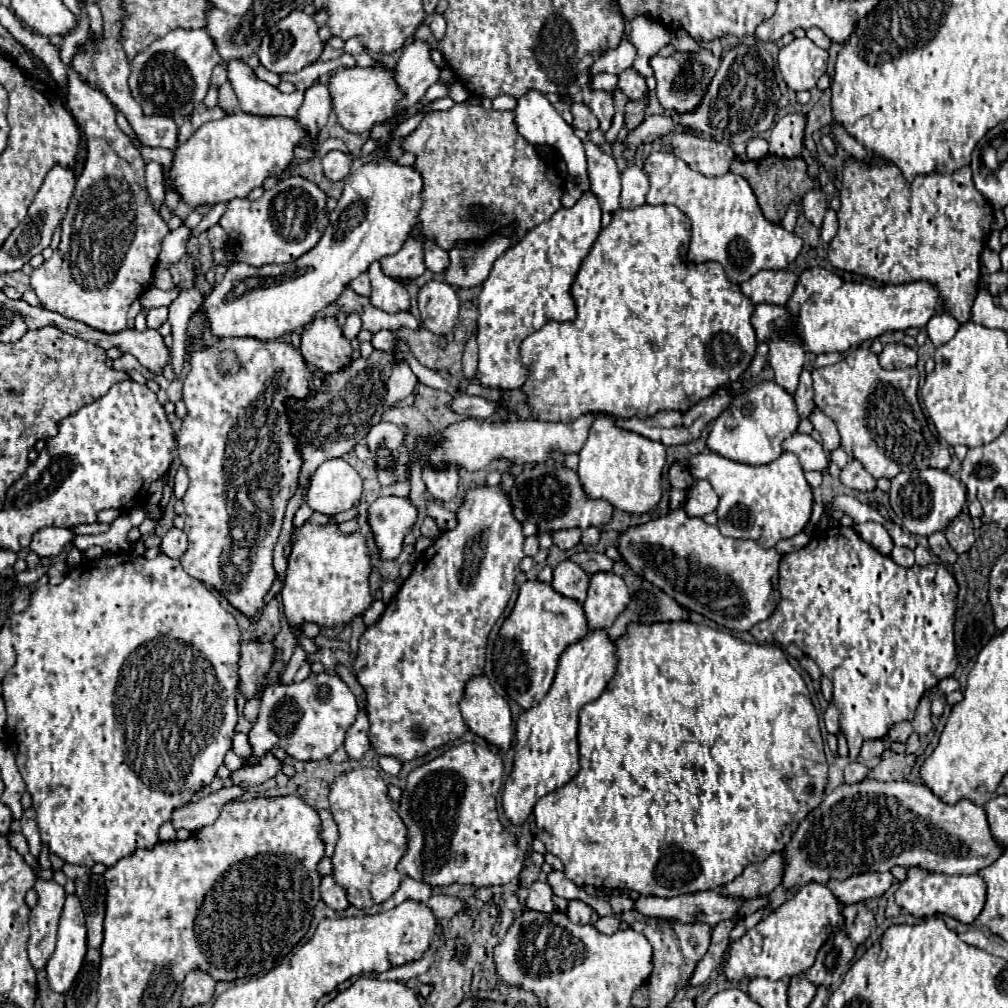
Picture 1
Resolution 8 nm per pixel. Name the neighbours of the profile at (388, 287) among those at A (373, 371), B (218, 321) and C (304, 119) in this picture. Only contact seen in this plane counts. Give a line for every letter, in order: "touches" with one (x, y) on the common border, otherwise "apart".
A: apart
B: touches (370, 265)
C: apart

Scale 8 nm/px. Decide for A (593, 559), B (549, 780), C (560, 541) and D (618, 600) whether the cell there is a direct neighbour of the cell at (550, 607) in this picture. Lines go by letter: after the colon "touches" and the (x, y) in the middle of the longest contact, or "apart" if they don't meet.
A: apart
B: touches (555, 671)
C: apart
D: touches (585, 618)

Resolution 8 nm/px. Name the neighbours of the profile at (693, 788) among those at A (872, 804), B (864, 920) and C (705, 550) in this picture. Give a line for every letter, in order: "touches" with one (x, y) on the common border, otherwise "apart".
A: touches (802, 820)
B: apart
C: touches (721, 627)

